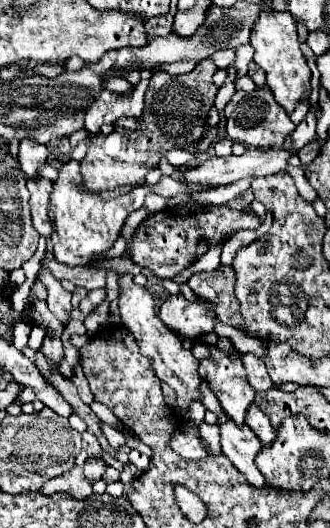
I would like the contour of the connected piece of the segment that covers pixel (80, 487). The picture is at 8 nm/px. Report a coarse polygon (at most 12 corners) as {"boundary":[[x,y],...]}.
{"boundary":[[82,466],[70,474],[52,478],[42,494],[68,492],[74,498],[88,498],[92,484]]}

